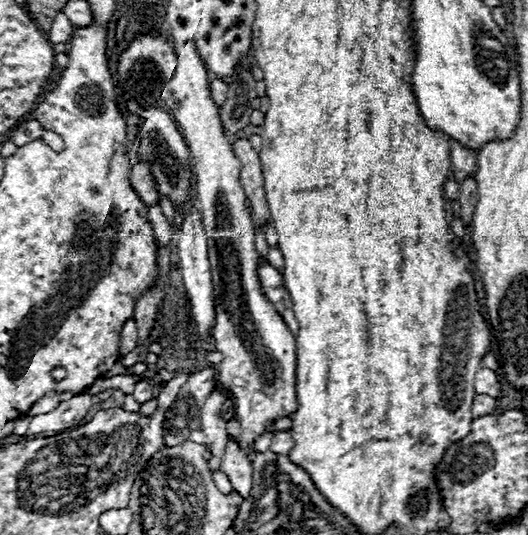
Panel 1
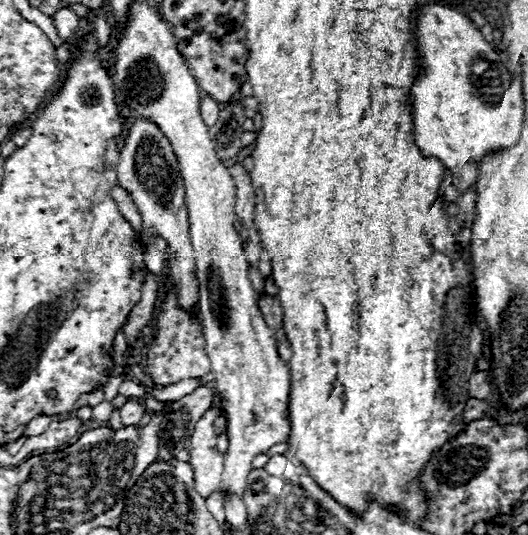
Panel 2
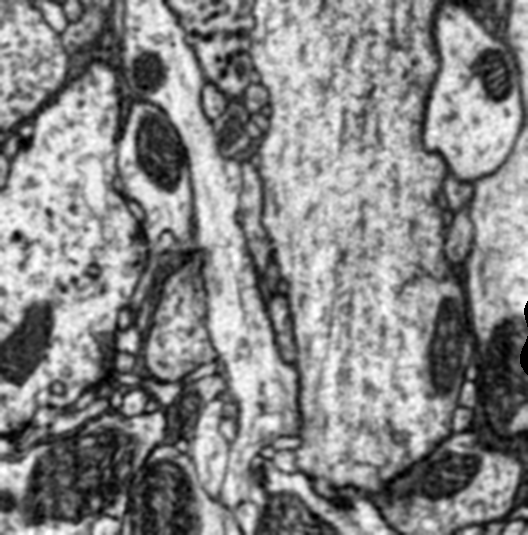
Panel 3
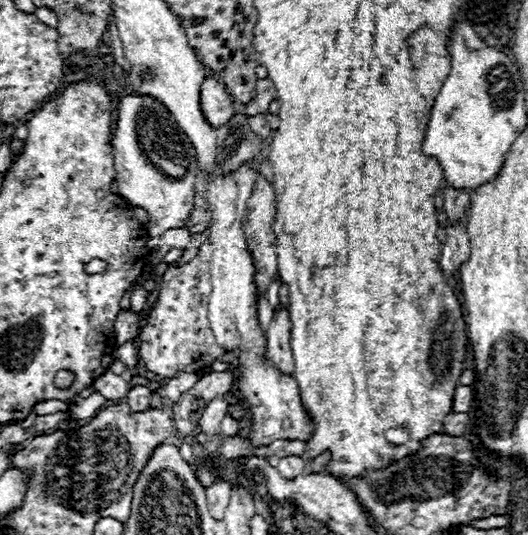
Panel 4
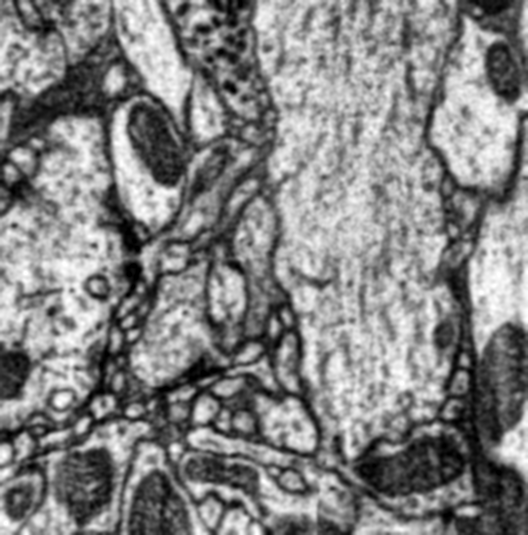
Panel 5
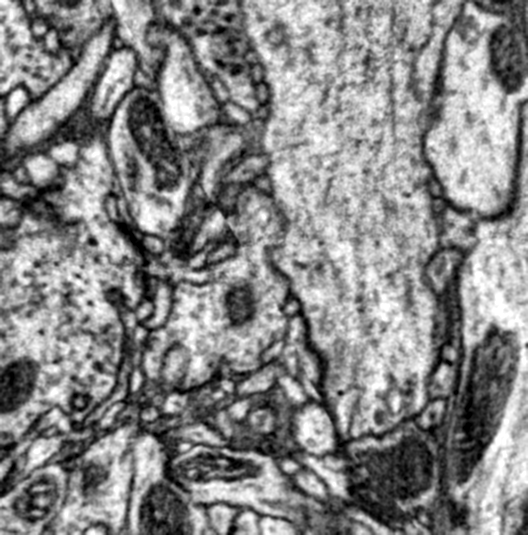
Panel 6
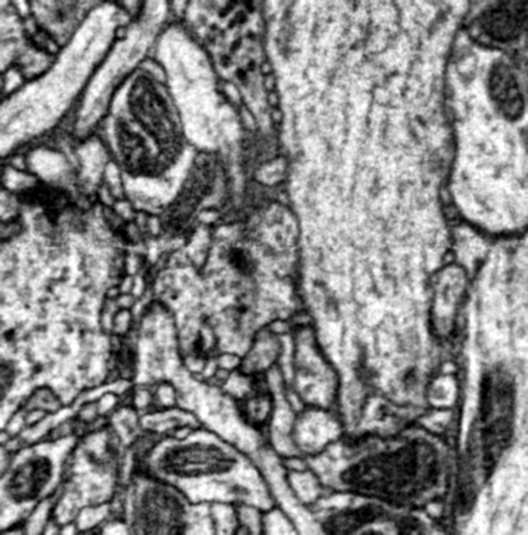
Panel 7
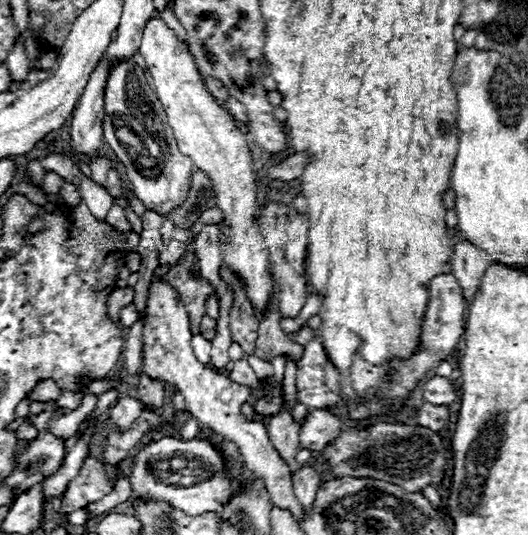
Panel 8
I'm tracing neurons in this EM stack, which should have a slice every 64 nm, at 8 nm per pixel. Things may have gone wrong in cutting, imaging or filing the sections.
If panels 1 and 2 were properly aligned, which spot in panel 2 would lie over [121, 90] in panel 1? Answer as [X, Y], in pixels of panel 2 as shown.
[121, 88]

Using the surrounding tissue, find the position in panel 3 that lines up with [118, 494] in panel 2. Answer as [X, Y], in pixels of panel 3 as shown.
[123, 485]

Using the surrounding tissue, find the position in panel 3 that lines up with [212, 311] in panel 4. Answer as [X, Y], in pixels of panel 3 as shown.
[210, 315]

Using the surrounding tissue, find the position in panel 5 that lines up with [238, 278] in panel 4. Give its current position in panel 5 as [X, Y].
[232, 291]

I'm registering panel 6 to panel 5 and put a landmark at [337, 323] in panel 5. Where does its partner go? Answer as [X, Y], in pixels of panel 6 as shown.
[335, 298]

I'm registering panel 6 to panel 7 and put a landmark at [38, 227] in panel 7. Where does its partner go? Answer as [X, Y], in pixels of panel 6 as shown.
[47, 241]

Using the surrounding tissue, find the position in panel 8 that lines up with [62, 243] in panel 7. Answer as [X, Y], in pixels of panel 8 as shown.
[74, 240]

